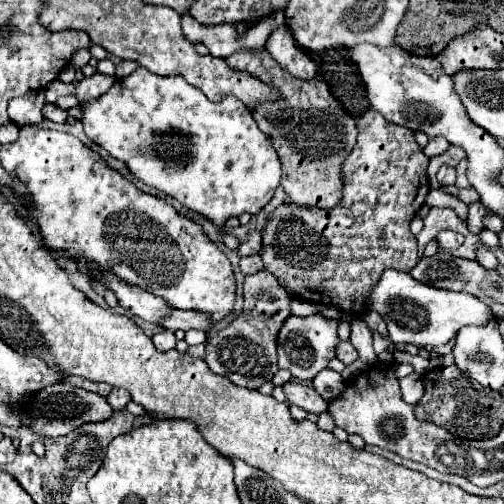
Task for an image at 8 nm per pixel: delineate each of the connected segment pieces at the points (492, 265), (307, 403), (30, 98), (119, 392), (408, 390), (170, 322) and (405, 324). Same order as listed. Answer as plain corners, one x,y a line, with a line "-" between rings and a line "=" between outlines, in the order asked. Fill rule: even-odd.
483,245
477,247
478,262
486,269
496,269
499,262
493,253
484,248
=
286,383
284,393
288,397
288,403
300,405
308,413
320,415
320,413
326,411
328,403
316,393
314,387
308,387
308,385
302,385
302,383
=
36,91
36,93
26,93
22,97
14,97
10,101
8,113
12,123
16,125
38,125
44,117
42,117
42,107
46,105
44,93
=
112,389
112,393
108,395
108,403
112,405
112,409
124,409
130,401
130,393
126,389
=
412,373
404,379
400,379
400,389
402,398
408,404
415,406
424,394
424,385
418,373
=
172,311
168,317
162,317
160,327
176,331
188,331
188,329
202,329
208,331
210,329
210,317
204,313
196,313
196,311
=
386,269
380,283
372,289
368,309
378,311
386,323
392,343
412,343
412,345
428,345
442,347
454,339
460,327
464,325
486,325
492,319
492,311
480,299
468,293
454,293
446,289
436,289
414,281
410,273
400,273
394,269

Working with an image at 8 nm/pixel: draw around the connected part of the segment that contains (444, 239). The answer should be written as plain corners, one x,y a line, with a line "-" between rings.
440,231
436,235
436,241
438,241
438,247
442,249
458,249
464,243
464,235
454,231

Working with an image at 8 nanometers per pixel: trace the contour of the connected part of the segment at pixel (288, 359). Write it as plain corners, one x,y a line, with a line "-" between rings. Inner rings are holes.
320,313
310,317
288,317
284,327
278,335
278,365
280,369
288,369
294,379
308,381
314,379
322,369
328,367
330,351
334,359
334,347
340,341
338,339
338,321
328,321

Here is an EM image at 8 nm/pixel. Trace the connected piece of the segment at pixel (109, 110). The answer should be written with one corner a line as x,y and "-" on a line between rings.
138,67
132,75
116,79
102,97
82,103
82,109
82,125
90,141
106,149
114,159
124,161
140,181
164,191
192,211
202,213
216,225
224,225
228,217
238,217
240,213
258,213
270,203
280,183
282,171
278,155
268,137
258,129
250,109
232,95
210,101
180,75
160,77

